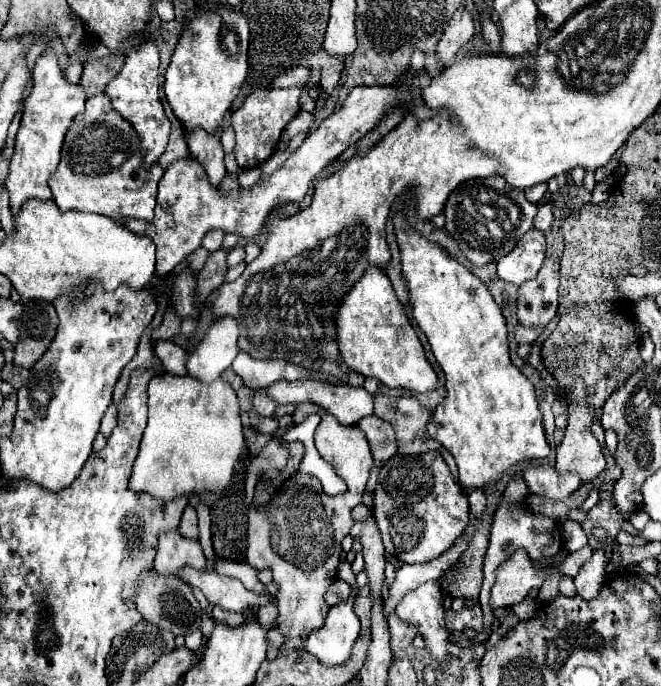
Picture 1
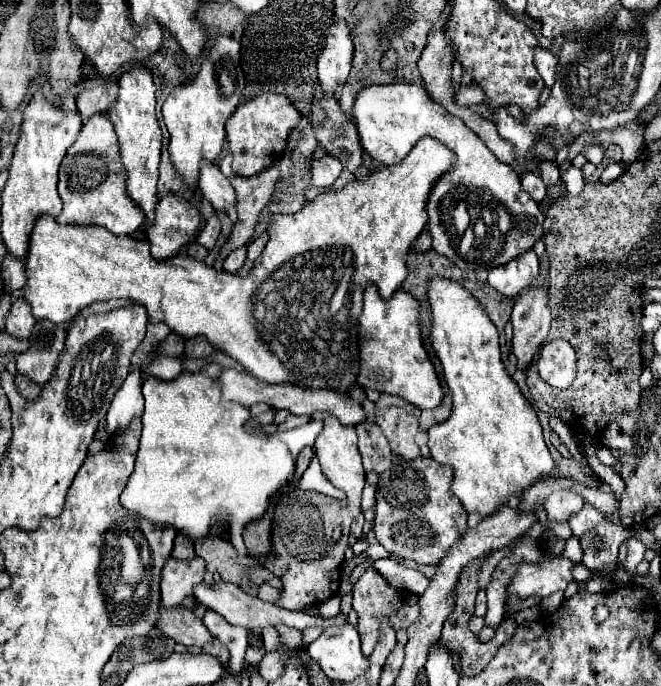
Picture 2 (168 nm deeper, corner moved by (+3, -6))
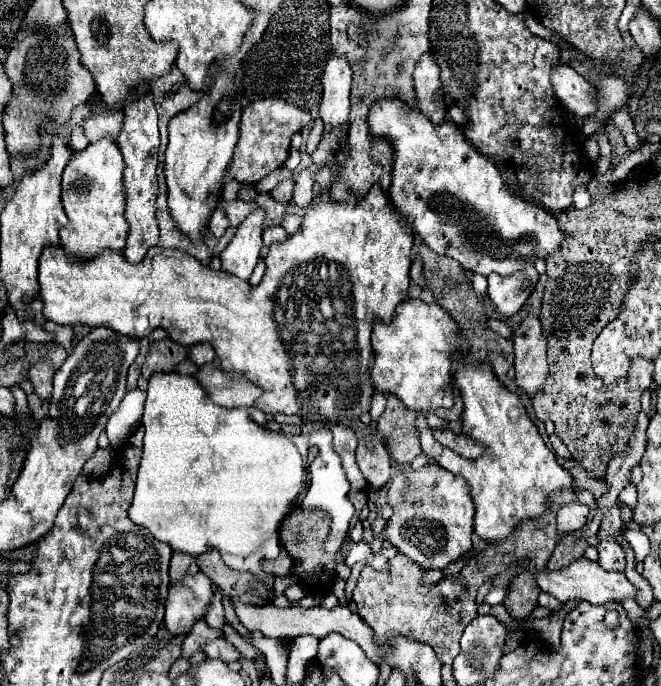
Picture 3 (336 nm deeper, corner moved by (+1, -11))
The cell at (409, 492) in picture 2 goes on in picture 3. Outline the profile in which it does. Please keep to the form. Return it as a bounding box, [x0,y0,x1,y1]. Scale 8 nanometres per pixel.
[385,464,475,570]

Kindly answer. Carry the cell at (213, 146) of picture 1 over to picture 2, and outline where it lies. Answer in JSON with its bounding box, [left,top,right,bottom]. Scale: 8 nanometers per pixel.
[197,161,235,211]

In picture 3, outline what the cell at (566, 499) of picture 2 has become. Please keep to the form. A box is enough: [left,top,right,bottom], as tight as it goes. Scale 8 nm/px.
[557,504,589,534]

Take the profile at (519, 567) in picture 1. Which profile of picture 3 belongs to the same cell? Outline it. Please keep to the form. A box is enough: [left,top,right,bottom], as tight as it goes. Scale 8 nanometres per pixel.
[537,558,637,604]

